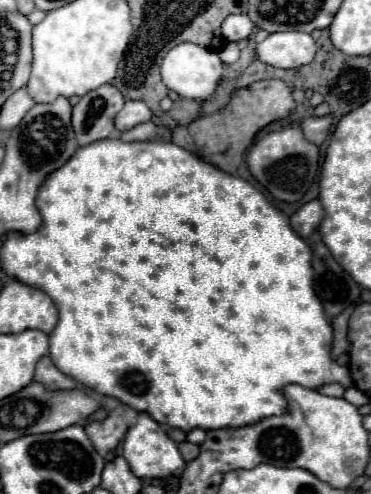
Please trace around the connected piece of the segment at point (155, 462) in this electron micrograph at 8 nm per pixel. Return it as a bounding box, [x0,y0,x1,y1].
[124,414,184,478]

